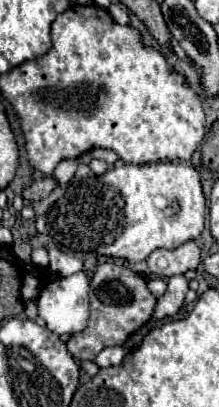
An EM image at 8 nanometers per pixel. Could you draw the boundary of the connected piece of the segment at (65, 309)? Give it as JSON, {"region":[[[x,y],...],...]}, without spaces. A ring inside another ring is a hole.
{"region":[[[84,270],[72,276],[56,276],[40,290],[38,314],[54,334],[84,330],[88,312],[88,276]]]}

